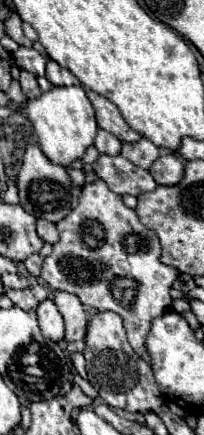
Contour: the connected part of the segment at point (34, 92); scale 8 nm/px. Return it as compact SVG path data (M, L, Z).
M20 70L20 86L22 86L22 92L26 94L26 98L38 98L42 94L38 82L36 82L36 76L32 76L32 72L26 72L26 70Z

